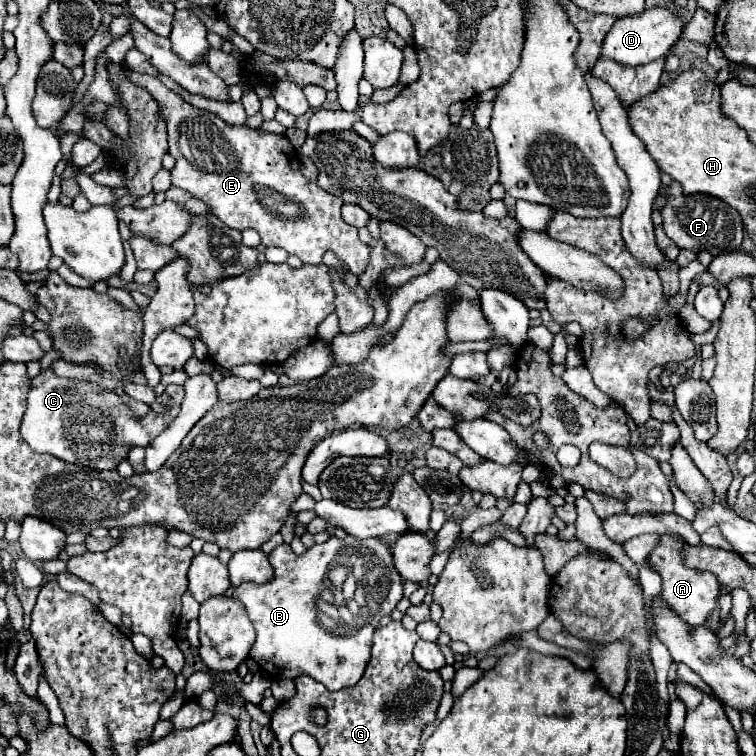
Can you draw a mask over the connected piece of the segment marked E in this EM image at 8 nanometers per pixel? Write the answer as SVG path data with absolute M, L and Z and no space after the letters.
M128 73L132 81L138 81L154 95L166 117L170 155L176 159L172 185L204 201L228 227L238 231L252 227L260 233L262 245L278 245L300 257L302 263L318 265L326 251L334 251L346 261L350 273L362 275L366 271L370 249L358 239L358 229L342 221L340 209L344 201L304 179L298 153L284 135L230 125L214 113L192 107L156 77Z

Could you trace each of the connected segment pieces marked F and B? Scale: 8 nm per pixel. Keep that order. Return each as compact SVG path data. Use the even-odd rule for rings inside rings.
M676 181L670 187L662 189L660 195L666 197L666 205L660 211L664 217L662 227L664 227L666 235L680 249L690 249L694 253L708 251L714 257L740 249L742 237L744 237L744 223L742 223L740 213L734 207L730 207L728 203L724 203L712 195L704 195L704 193L684 195L682 187Z
M346 535L344 539L330 537L326 543L310 547L304 555L296 555L288 543L282 543L270 553L270 563L274 565L274 581L266 585L244 583L234 589L234 597L242 601L256 629L250 657L272 679L296 679L298 675L308 675L320 681L328 691L356 685L370 659L372 635L378 629L378 621L384 615L390 615L404 595L402 577L394 567L390 543L376 537L364 541L354 539L352 535ZM346 579L356 581L356 589L350 597L344 597L342 589Z

